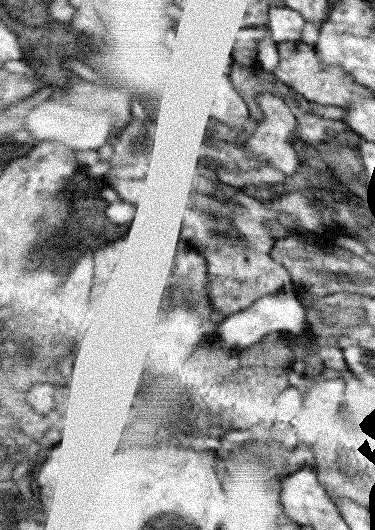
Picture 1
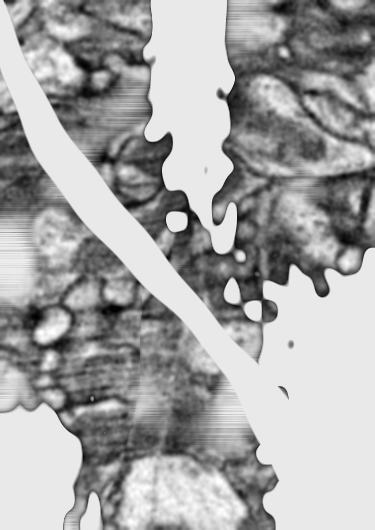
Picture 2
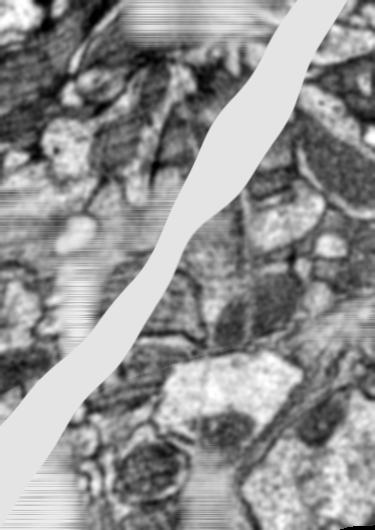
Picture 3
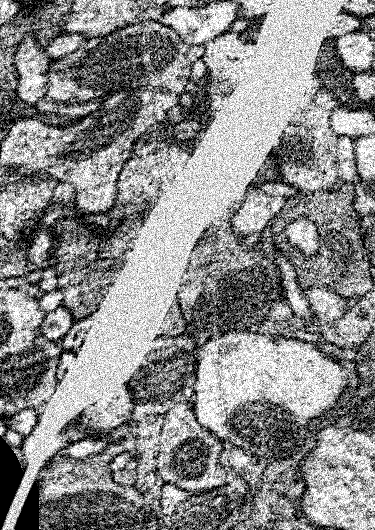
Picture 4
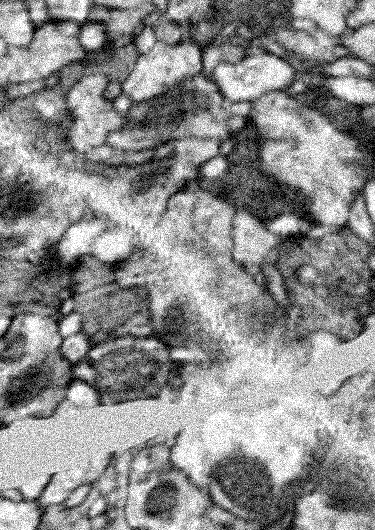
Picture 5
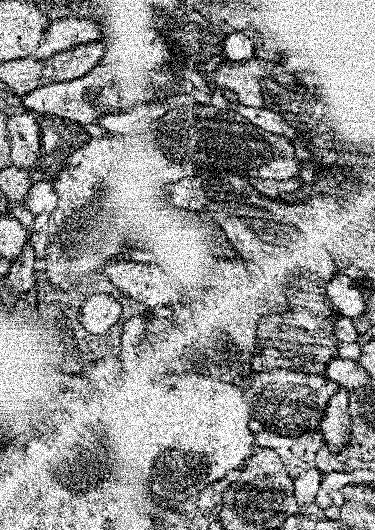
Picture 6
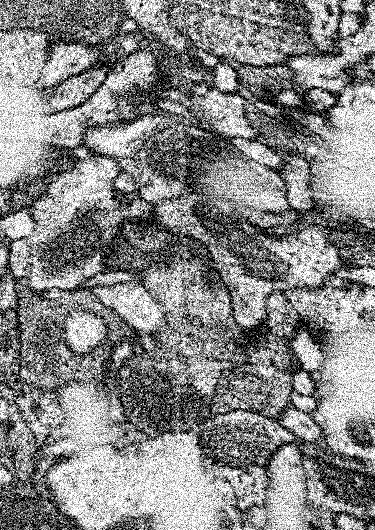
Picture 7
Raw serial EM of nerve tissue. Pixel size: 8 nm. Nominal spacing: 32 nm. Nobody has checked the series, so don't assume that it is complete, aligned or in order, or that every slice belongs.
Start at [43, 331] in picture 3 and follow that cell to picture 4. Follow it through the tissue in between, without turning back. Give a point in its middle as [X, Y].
[55, 326]

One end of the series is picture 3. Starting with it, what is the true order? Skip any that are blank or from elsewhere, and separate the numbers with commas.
3, 2, 6, 7, 4, 5, 1

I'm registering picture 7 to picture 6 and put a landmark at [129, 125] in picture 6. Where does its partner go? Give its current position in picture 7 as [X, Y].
[123, 145]

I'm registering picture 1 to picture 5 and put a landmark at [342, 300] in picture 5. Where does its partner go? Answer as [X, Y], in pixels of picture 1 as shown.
[28, 355]

